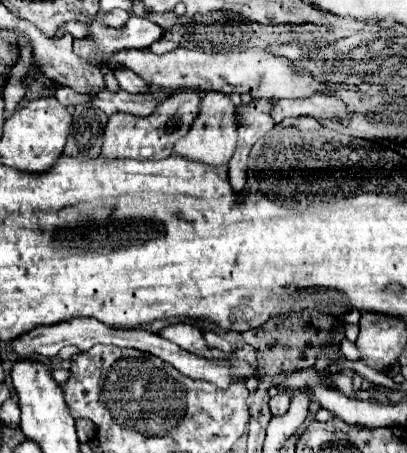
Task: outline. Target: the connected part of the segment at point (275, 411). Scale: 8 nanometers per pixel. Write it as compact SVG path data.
M278 392L276 396L272 396L270 398L270 412L272 412L272 416L282 416L284 412L288 412L290 402L292 402L292 398L290 398L288 392Z

